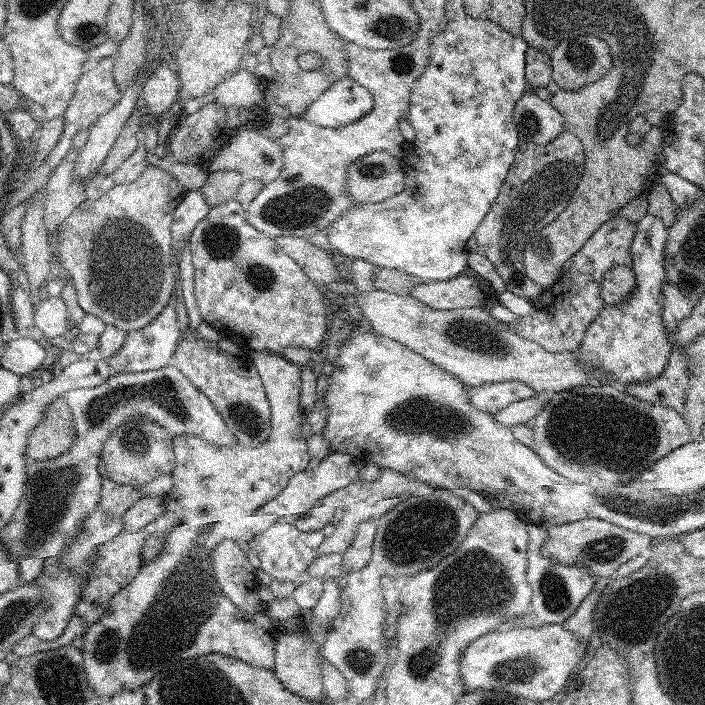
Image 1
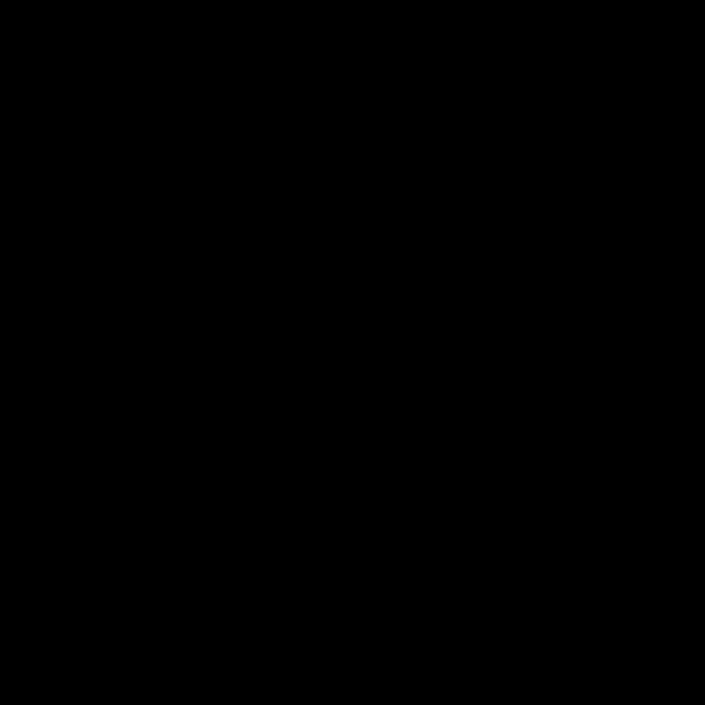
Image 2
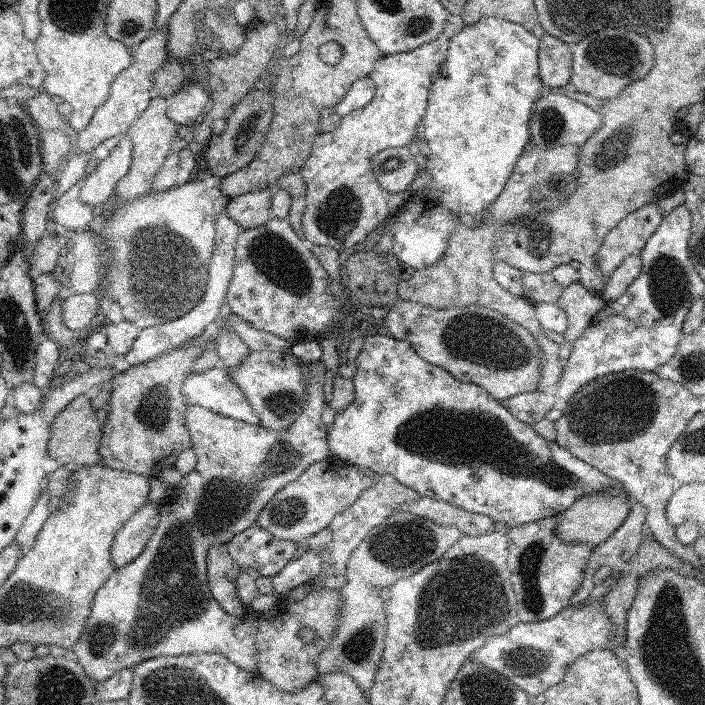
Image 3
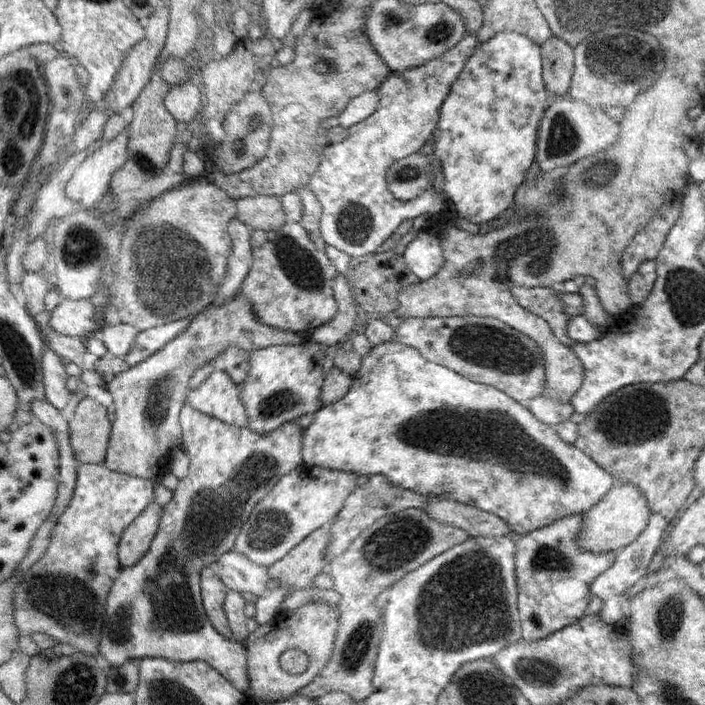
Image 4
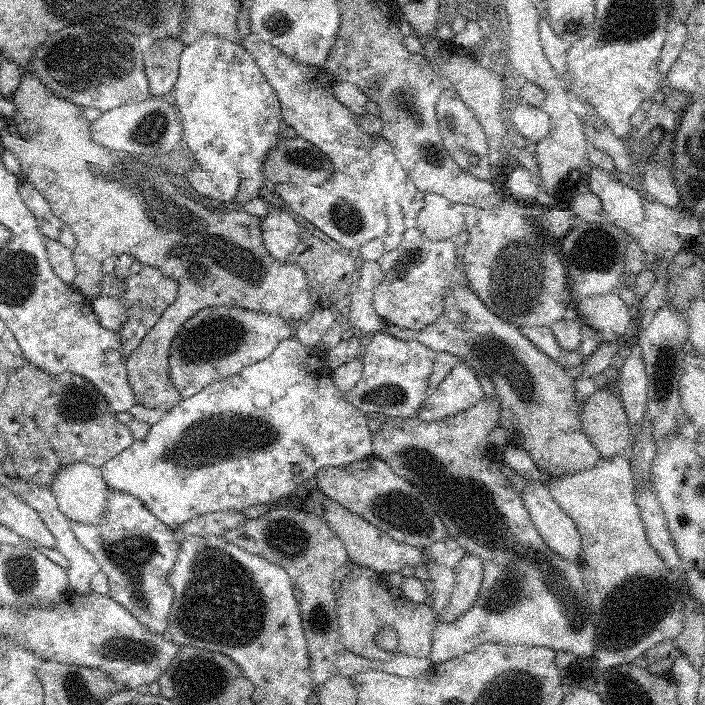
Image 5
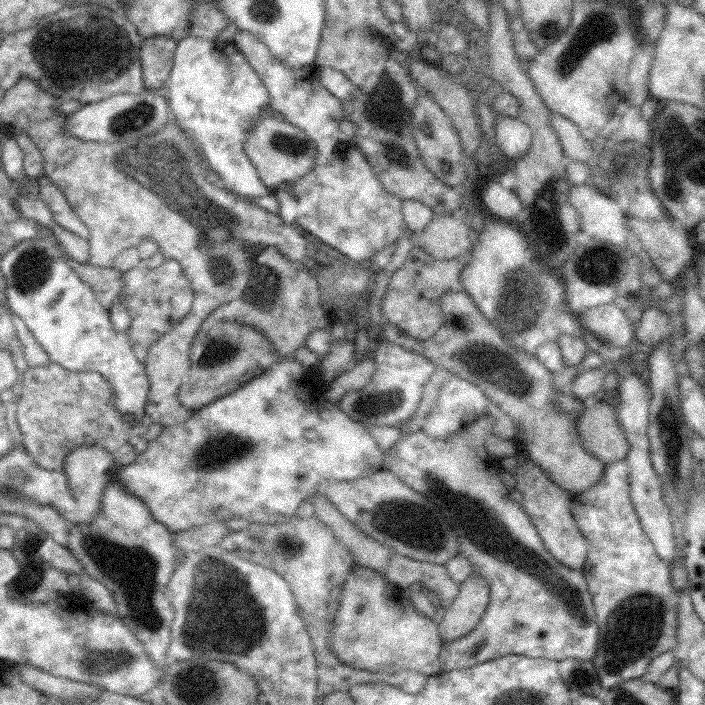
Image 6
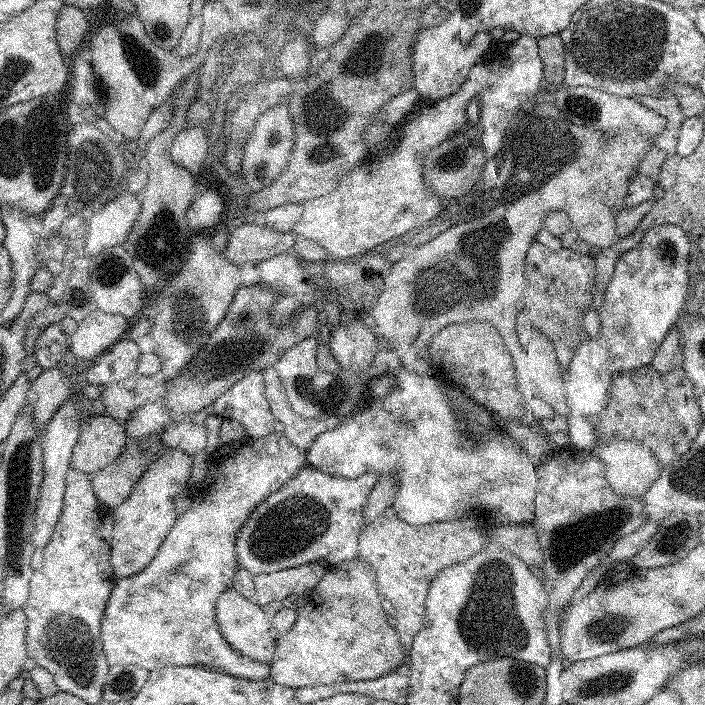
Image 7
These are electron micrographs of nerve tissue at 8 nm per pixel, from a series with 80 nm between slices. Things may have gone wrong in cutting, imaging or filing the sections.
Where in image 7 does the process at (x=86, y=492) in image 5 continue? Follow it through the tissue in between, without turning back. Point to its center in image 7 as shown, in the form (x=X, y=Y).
(x=631, y=468)

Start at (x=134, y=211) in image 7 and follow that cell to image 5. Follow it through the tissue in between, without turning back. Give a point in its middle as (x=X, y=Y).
(x=621, y=208)

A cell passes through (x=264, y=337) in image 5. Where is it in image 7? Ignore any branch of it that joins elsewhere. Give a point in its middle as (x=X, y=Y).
(x=469, y=356)

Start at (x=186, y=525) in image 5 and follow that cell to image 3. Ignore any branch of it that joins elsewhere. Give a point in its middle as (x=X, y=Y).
(x=437, y=511)

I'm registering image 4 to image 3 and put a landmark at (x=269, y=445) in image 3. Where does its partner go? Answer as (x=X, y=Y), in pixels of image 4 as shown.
(x=247, y=455)

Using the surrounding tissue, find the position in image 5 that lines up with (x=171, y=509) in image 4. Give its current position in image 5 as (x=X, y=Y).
(x=515, y=498)

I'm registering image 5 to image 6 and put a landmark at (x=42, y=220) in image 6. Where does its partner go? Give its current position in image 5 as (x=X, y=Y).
(x=22, y=226)

